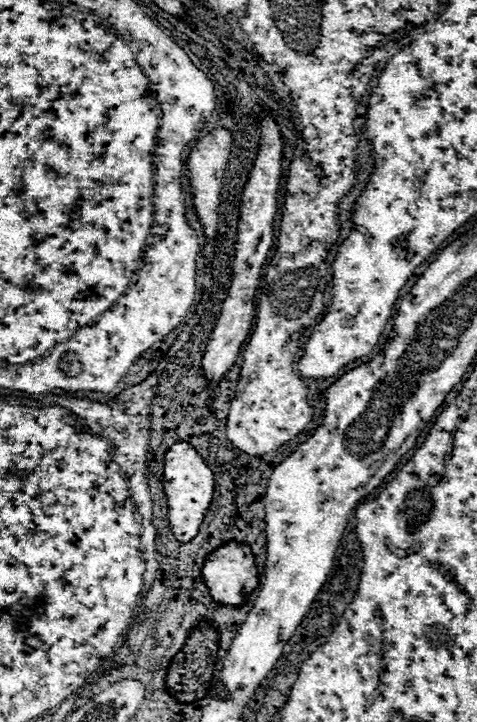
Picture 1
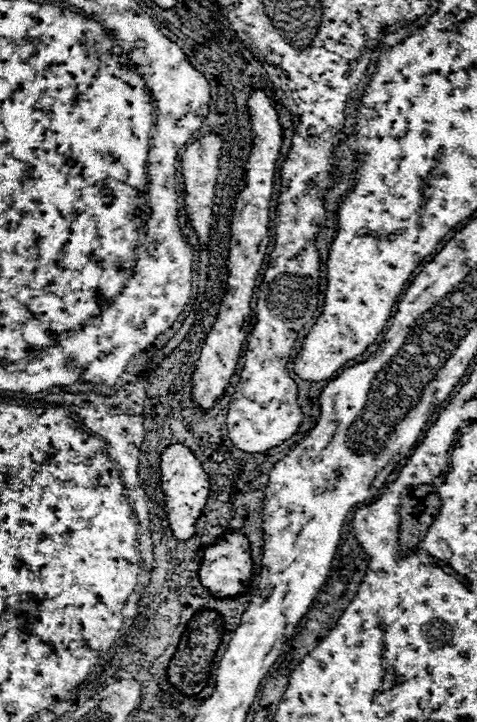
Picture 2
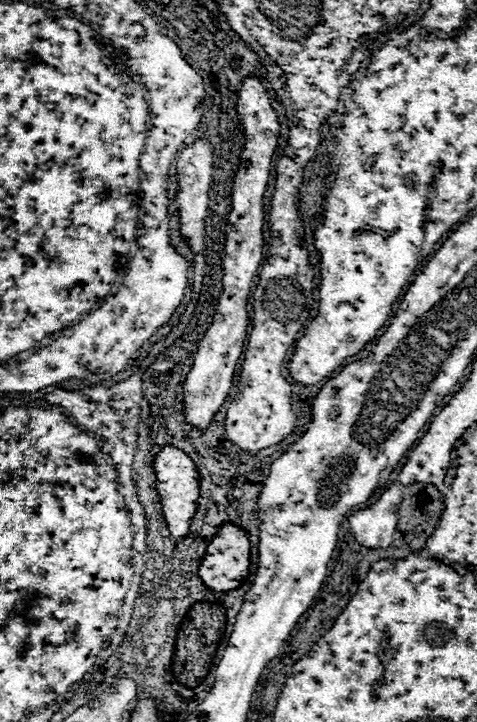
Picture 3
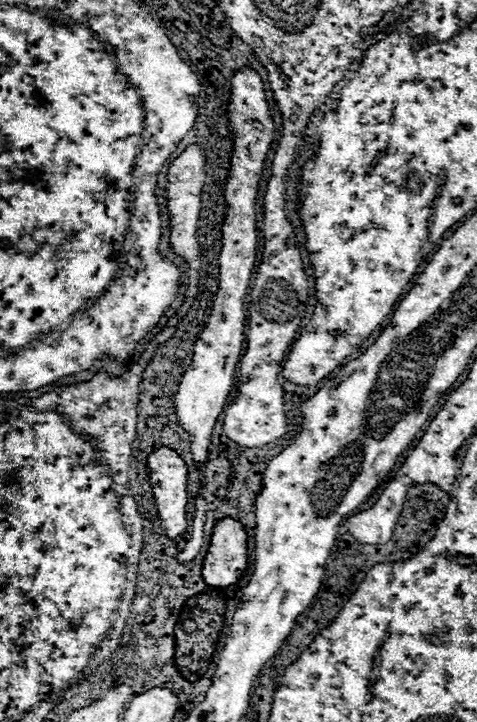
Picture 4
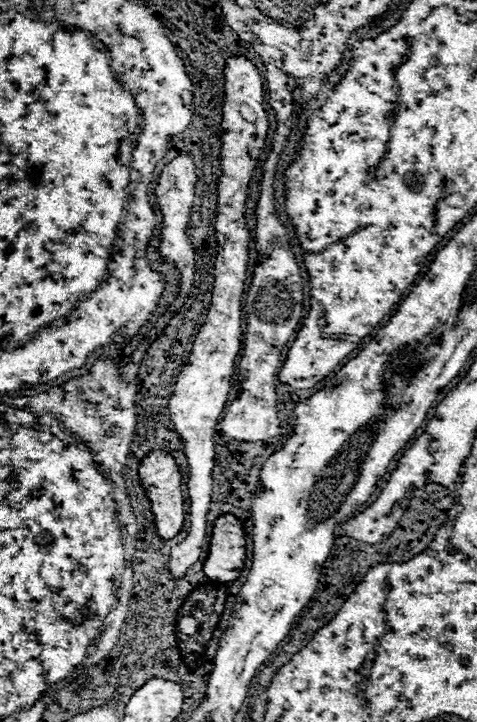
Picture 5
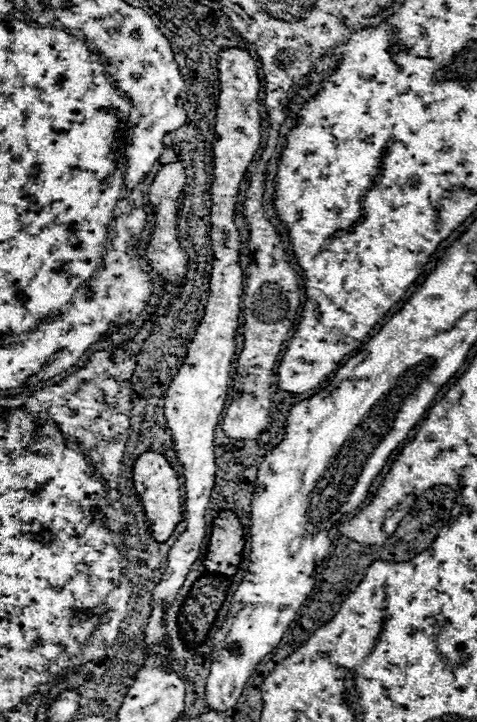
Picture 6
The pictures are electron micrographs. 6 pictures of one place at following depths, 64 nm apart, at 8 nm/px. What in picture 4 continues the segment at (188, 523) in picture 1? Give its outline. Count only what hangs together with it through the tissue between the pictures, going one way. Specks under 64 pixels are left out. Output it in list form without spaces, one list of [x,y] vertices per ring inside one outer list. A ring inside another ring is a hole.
[[[160,448],[148,456],[148,476],[158,508],[158,518],[162,522],[164,534],[170,538],[178,538],[182,532],[186,532],[186,464],[180,460],[180,456],[170,448]]]

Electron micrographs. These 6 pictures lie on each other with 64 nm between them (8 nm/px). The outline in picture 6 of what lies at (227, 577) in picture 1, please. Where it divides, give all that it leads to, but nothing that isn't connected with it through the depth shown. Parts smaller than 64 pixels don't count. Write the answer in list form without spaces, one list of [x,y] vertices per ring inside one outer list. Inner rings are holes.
[[[222,510],[212,524],[204,566],[210,572],[232,576],[238,570],[244,548],[244,530],[234,512]]]

